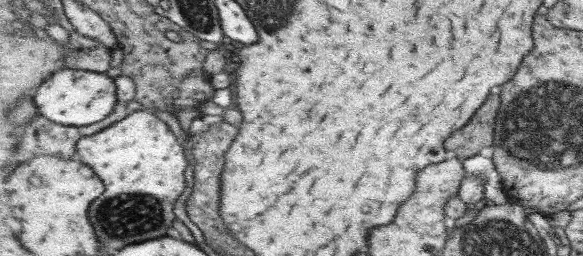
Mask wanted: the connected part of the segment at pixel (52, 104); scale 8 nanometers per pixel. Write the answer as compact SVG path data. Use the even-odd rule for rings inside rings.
M62 69L45 80L32 96L32 106L40 107L42 115L50 121L84 127L106 119L119 101L118 85L114 78L96 71Z

